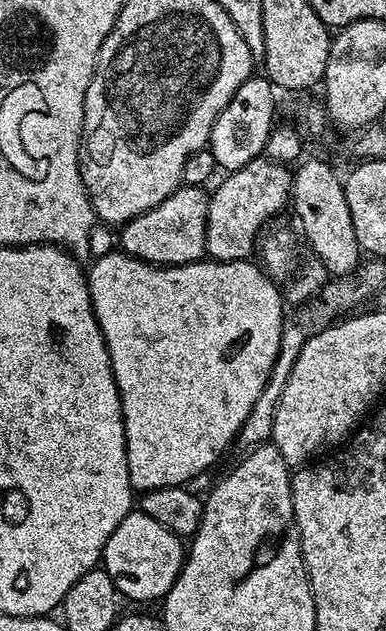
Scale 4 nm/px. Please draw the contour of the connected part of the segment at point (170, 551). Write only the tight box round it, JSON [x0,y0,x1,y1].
[102,511,186,602]

